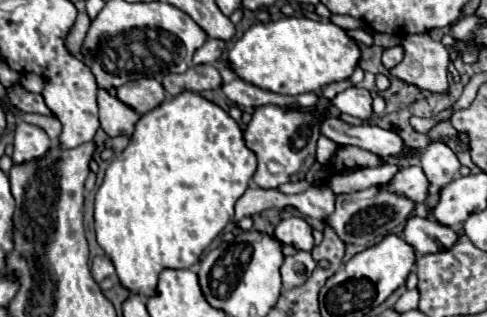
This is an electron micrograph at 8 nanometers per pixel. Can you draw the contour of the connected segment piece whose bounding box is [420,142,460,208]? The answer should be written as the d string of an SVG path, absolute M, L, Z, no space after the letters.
M428 142L428 146L422 150L422 170L430 180L430 196L426 200L428 208L432 208L438 202L438 192L444 184L452 182L454 176L460 170L460 162L456 154L444 144L444 142Z

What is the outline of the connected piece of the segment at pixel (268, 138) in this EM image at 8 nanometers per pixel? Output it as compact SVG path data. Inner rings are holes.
M274 104L256 108L250 124L244 130L246 148L252 150L258 158L258 168L254 172L254 182L260 188L276 190L280 184L292 182L294 176L300 176L306 162L316 162L316 140L318 140L318 124L310 122L298 110L286 110ZM270 166L282 166L280 172L274 172Z

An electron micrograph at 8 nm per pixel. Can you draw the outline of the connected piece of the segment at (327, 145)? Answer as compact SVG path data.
M320 136L320 140L318 140L318 162L328 164L330 158L332 158L332 152L334 152L336 148L338 148L338 146L336 146L332 140L328 140L326 136Z

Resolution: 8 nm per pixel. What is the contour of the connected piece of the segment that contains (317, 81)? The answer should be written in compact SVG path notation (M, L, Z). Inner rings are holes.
M304 16L280 18L276 22L250 26L228 52L230 68L262 90L298 96L352 76L360 66L360 46L348 32L330 20L310 20Z

